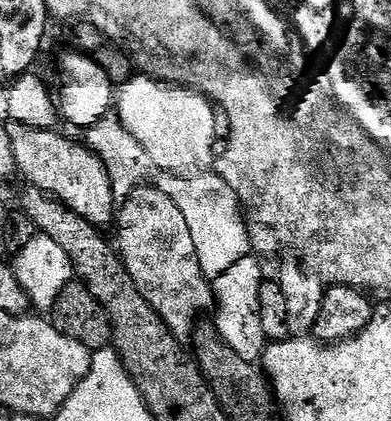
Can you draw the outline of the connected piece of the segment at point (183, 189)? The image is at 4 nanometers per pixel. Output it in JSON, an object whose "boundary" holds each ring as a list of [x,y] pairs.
{"boundary":[[[116,115],[101,118],[95,126],[87,130],[86,136],[88,148],[99,155],[110,175],[112,191],[117,202],[123,203],[135,189],[147,182],[162,190],[165,198],[178,206],[182,215],[186,215],[186,224],[190,226],[194,247],[198,247],[198,259],[202,263],[205,277],[216,278],[233,267],[238,260],[249,256],[250,246],[244,210],[241,209],[234,190],[221,177],[216,176],[215,172],[209,171],[199,175],[168,173],[162,167],[158,167],[154,159],[150,159],[150,155],[146,155],[142,143],[138,143],[138,139],[134,139],[134,135],[126,131],[126,127]]]}

